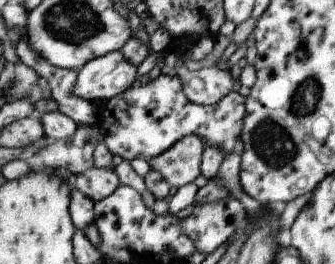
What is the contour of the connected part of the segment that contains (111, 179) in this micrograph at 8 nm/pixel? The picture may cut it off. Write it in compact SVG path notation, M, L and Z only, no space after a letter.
M92 166L75 177L74 187L95 202L101 201L122 185L115 169L116 167L98 169L98 167Z

